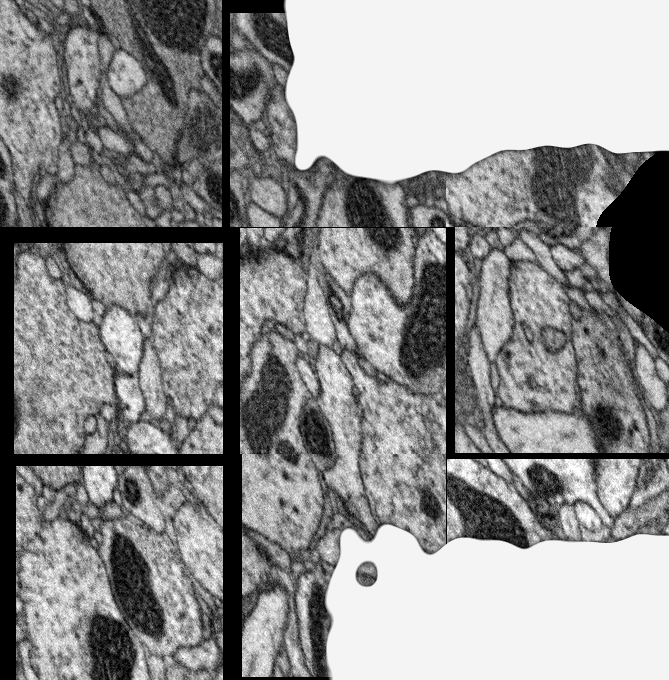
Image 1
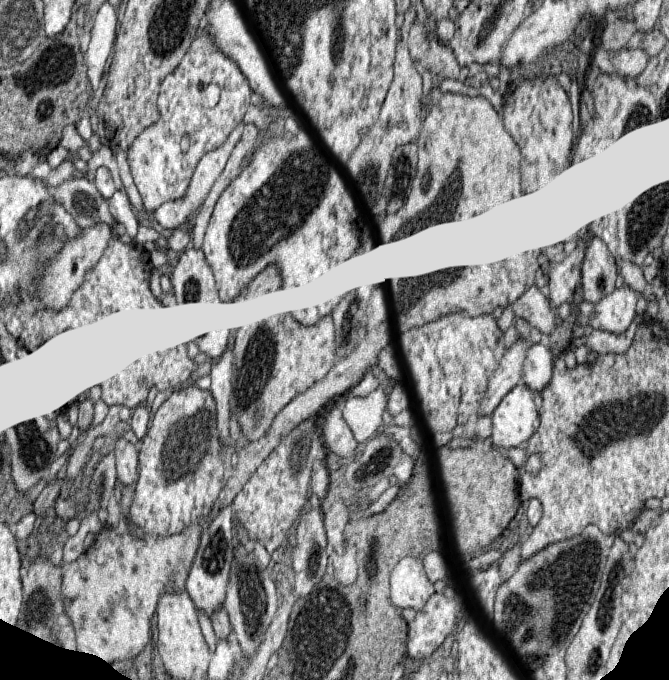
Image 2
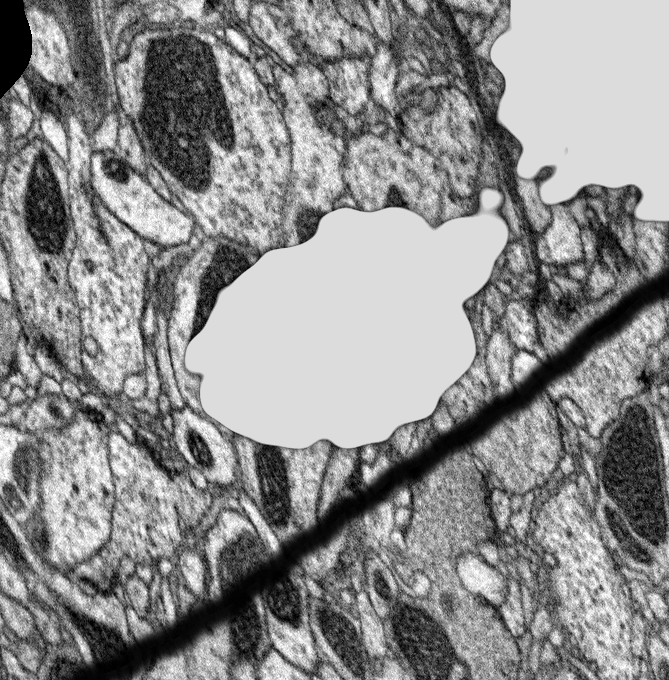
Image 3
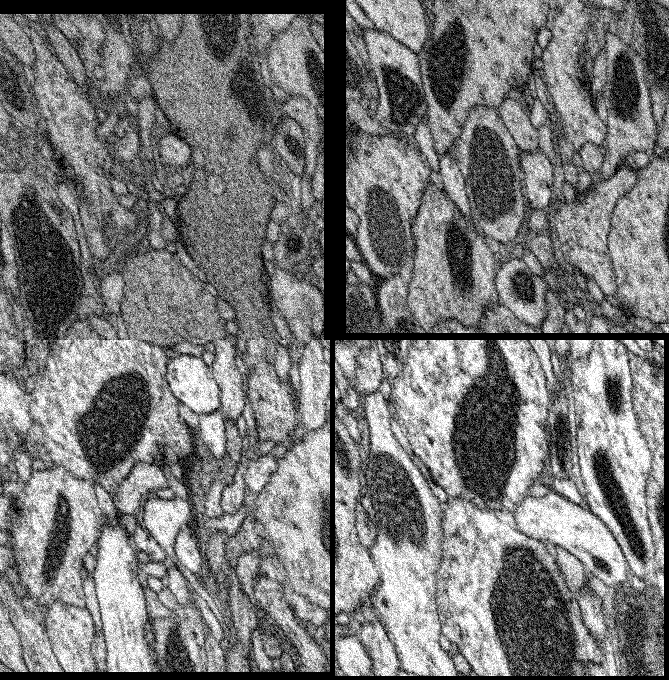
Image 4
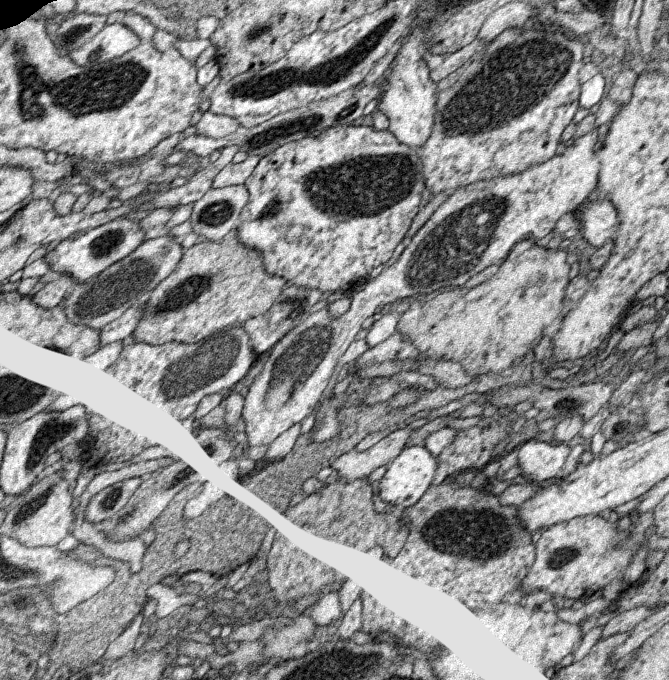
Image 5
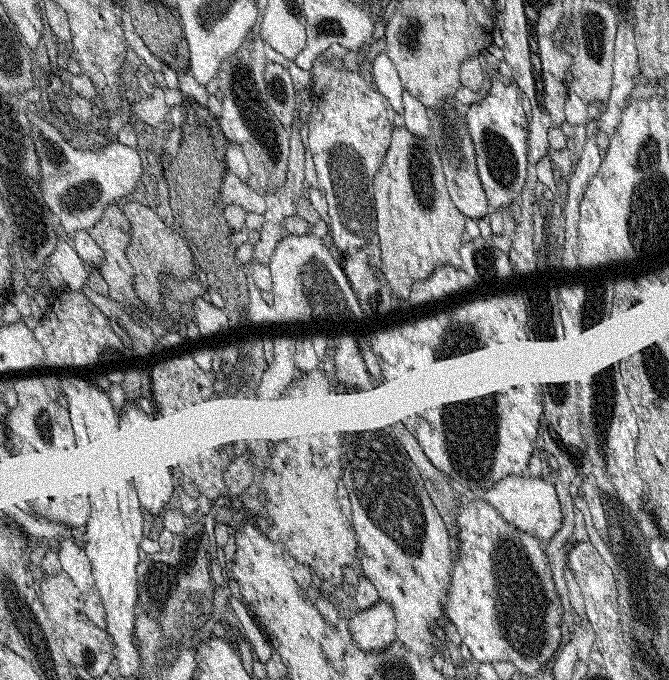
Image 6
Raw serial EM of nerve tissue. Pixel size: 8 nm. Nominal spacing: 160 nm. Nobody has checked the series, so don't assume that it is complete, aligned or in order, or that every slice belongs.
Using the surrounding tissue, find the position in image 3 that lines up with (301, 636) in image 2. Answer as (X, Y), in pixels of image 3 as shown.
(410, 658)

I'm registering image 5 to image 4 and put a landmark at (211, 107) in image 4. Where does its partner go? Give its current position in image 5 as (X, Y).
(107, 591)

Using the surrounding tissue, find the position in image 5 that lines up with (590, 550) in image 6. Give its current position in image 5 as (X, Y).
(441, 31)

